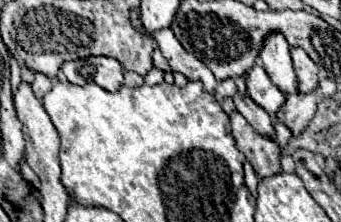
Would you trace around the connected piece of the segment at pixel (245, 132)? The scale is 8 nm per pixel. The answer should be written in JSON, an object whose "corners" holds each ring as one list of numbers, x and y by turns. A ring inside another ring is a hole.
{"corners":[[239,112,229,114,229,118,231,118,231,128,233,128,237,148,241,154,245,154,245,158,253,166,257,178,263,180,267,176,279,174,281,172,279,146,273,140,261,138]]}

